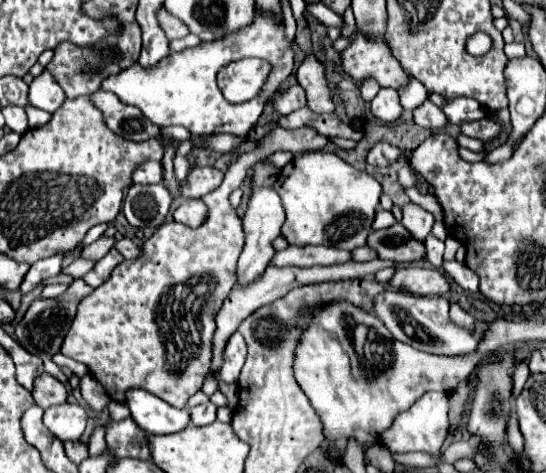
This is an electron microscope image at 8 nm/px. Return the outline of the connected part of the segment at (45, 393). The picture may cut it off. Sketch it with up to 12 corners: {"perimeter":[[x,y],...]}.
{"perimeter":[[44,372],[34,380],[36,406],[64,404],[68,390]]}

